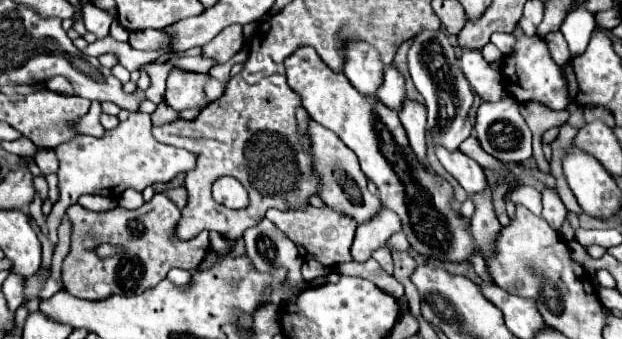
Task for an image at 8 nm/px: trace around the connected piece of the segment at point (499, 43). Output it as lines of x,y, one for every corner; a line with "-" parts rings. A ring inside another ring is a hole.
494,33
492,37
490,37
490,41
502,51
502,55
506,57
506,55
510,55
512,53
512,49
514,49
514,45
516,45
516,35
514,33

